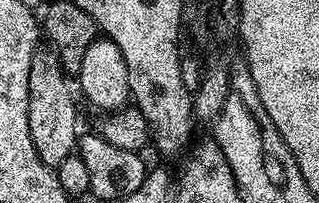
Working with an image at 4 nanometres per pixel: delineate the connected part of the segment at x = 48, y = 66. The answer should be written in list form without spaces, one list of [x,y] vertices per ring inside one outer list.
[[[38,47],[36,54],[31,58],[31,74],[27,79],[31,142],[35,142],[35,150],[41,161],[55,170],[59,162],[63,162],[63,158],[78,151],[79,131],[77,132],[77,104],[73,101],[72,90],[69,89],[70,81],[61,68],[61,59],[52,47]]]

